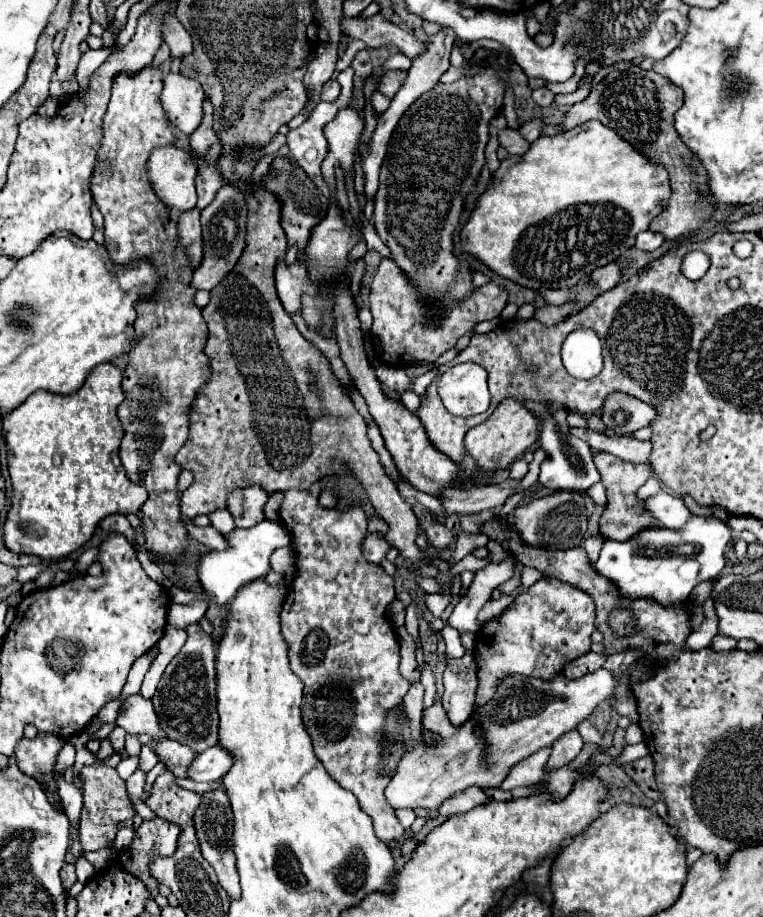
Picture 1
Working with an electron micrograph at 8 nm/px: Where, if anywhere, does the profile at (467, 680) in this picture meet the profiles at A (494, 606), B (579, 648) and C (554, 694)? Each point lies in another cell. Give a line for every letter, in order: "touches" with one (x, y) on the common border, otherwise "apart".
A: apart
B: touches (477, 679)
C: touches (468, 718)

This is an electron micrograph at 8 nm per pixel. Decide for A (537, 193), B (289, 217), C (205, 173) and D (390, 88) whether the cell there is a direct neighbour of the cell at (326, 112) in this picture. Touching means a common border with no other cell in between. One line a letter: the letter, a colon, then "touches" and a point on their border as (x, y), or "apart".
A: apart
B: touches (306, 173)
C: apart
D: apart

